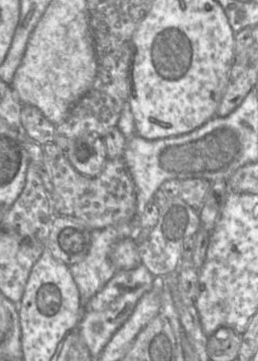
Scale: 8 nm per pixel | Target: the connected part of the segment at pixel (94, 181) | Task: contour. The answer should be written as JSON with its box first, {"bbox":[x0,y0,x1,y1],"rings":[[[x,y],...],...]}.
{"bbox":[41,143,136,230],"rings":[[[55,143],[41,146],[45,166],[53,184],[51,197],[55,215],[76,218],[91,230],[128,223],[135,218],[136,188],[123,157],[115,160],[107,159],[98,176],[86,177],[71,165],[66,152]]]}

